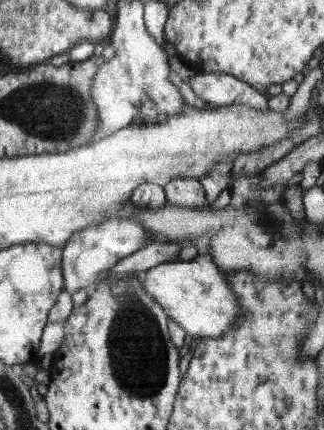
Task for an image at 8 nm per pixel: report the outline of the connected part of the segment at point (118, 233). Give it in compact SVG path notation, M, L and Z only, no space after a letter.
M109 217L101 225L85 227L85 231L73 235L69 243L63 249L61 263L63 263L63 279L65 279L65 291L69 295L77 293L79 289L91 289L99 277L113 269L121 259L129 257L131 253L143 249L149 243L149 233L145 231L143 223L139 219L119 219L119 217Z

